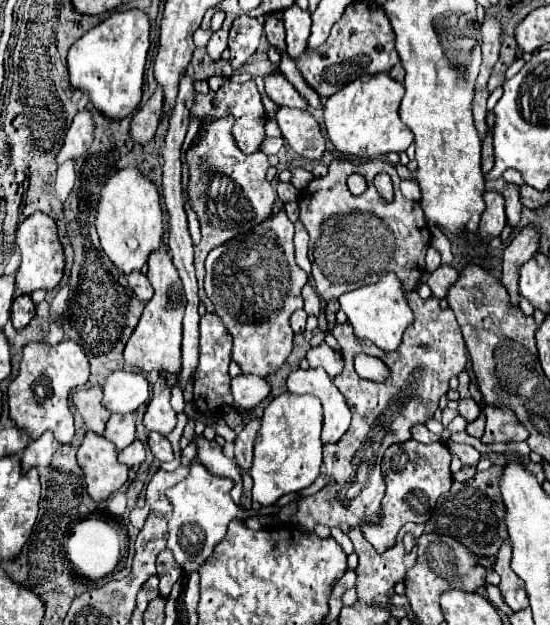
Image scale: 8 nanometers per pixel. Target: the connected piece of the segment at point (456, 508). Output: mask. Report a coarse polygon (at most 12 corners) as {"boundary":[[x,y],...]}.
{"boundary":[[504,466],[454,482],[430,516],[480,558],[508,542]]}

